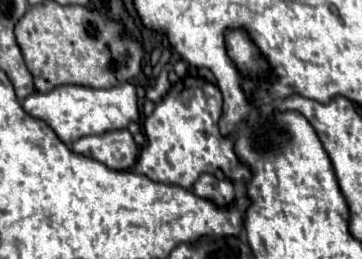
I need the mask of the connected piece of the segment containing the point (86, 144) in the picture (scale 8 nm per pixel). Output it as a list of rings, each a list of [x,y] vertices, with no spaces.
[[[112,130],[100,136],[86,136],[72,144],[72,152],[94,158],[112,170],[128,170],[134,166],[138,148],[128,130]]]

